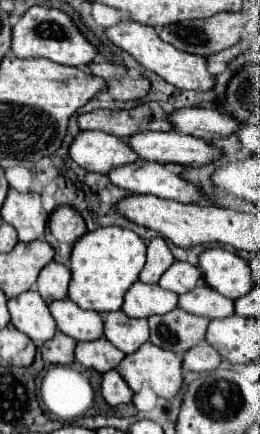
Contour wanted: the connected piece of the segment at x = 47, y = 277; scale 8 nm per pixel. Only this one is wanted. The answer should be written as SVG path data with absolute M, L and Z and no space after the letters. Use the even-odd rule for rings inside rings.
M56 261L48 263L38 277L36 289L42 295L42 299L46 303L58 301L58 299L66 299L68 297L68 285L70 285L70 269L66 265L60 265Z

